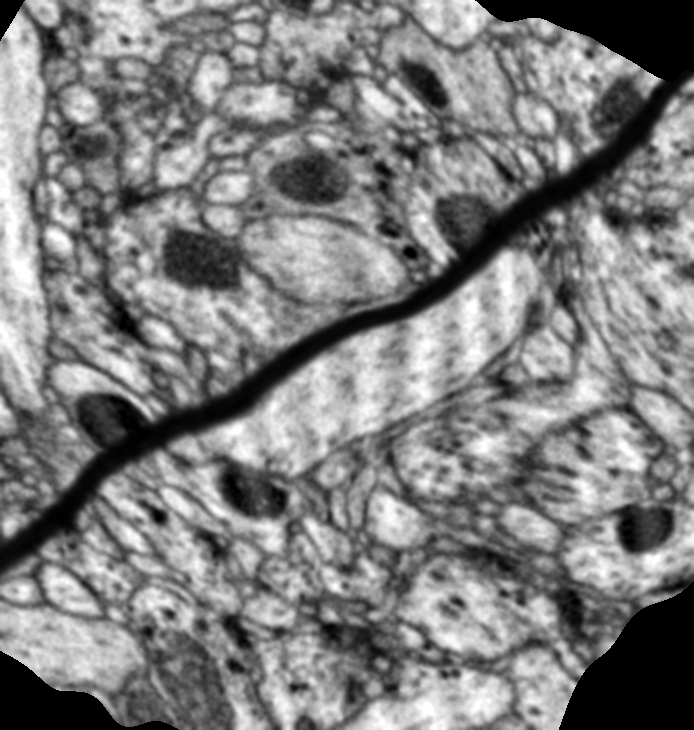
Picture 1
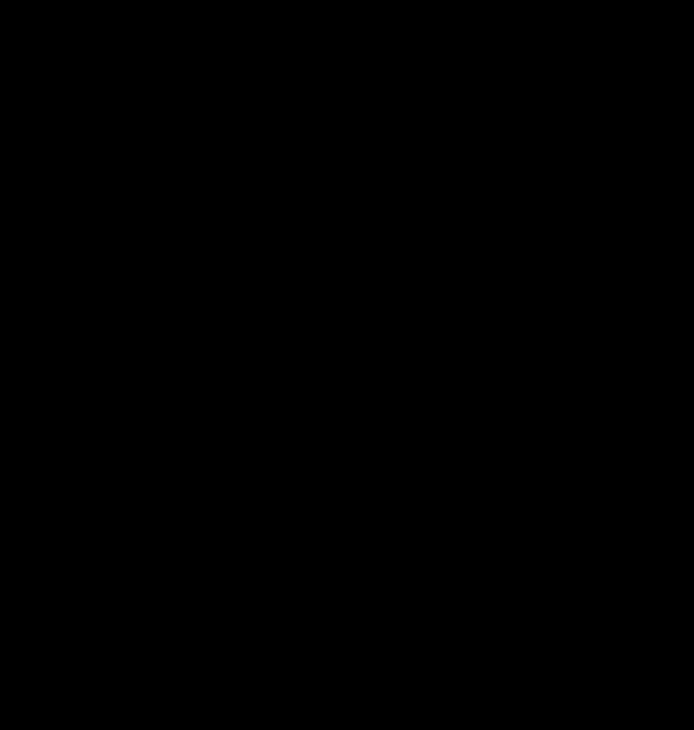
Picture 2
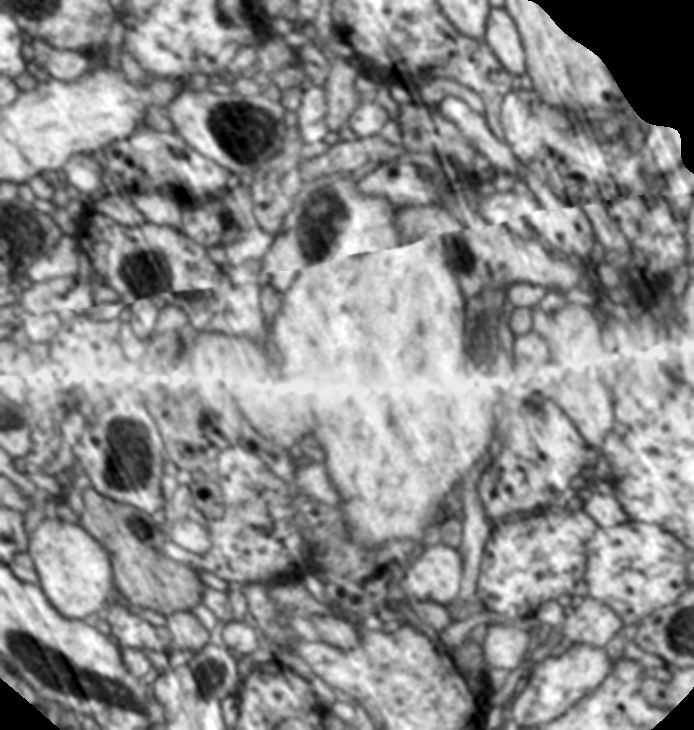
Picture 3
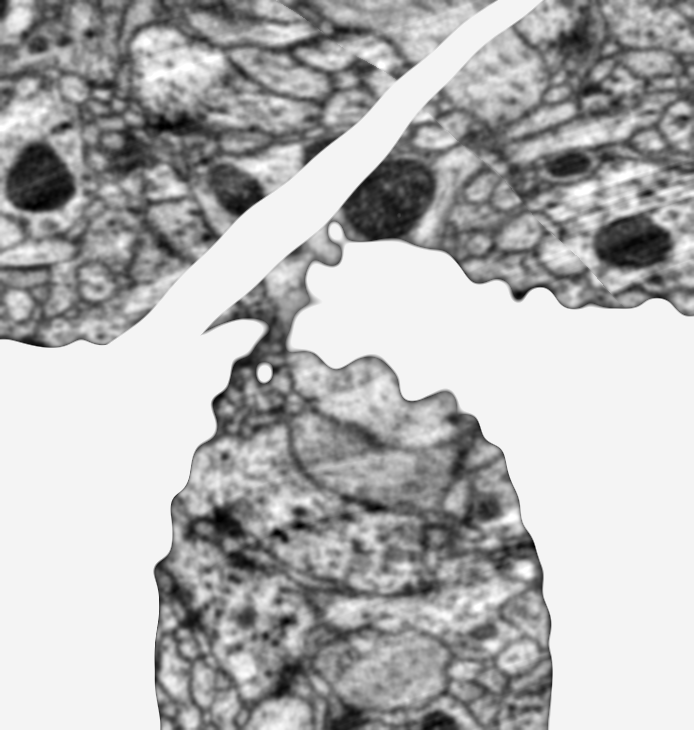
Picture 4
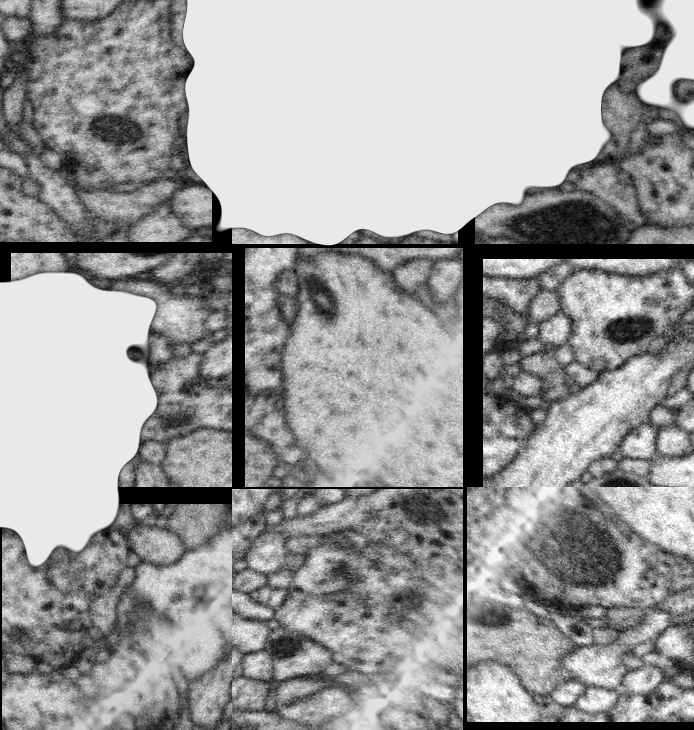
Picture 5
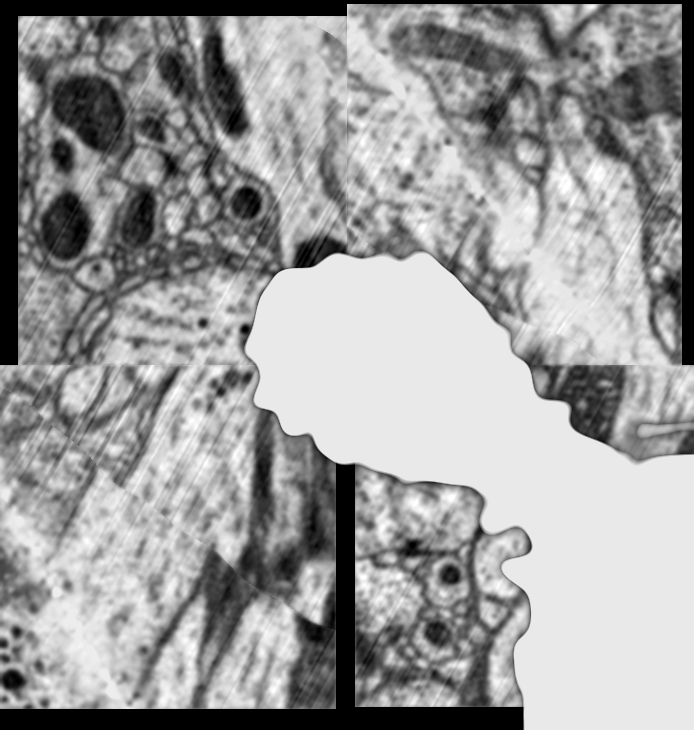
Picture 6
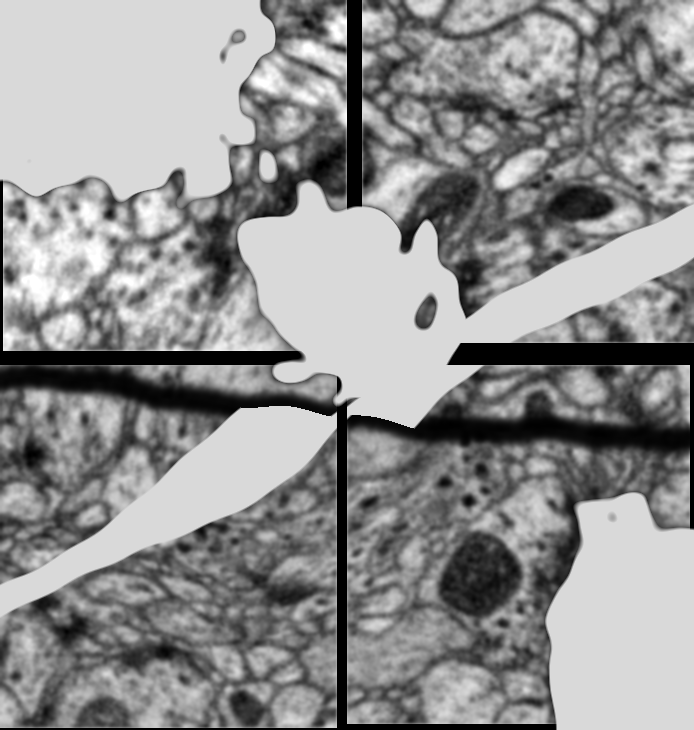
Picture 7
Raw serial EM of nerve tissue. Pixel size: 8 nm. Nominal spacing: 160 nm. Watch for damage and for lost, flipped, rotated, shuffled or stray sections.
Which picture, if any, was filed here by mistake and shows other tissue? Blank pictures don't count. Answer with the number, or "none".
6

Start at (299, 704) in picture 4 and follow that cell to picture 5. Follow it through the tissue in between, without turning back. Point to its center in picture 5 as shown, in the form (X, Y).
(502, 708)

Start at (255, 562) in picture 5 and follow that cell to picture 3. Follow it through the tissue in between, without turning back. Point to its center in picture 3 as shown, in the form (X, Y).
(41, 324)

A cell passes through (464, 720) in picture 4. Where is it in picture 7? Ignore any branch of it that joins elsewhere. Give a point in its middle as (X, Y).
(295, 710)

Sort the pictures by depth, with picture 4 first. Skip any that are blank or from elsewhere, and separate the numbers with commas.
4, 7, 3, 1, 5

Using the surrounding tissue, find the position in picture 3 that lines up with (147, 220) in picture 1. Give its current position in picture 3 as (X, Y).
(105, 262)

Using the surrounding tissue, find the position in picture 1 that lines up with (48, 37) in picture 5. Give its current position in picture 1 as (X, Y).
(596, 352)

